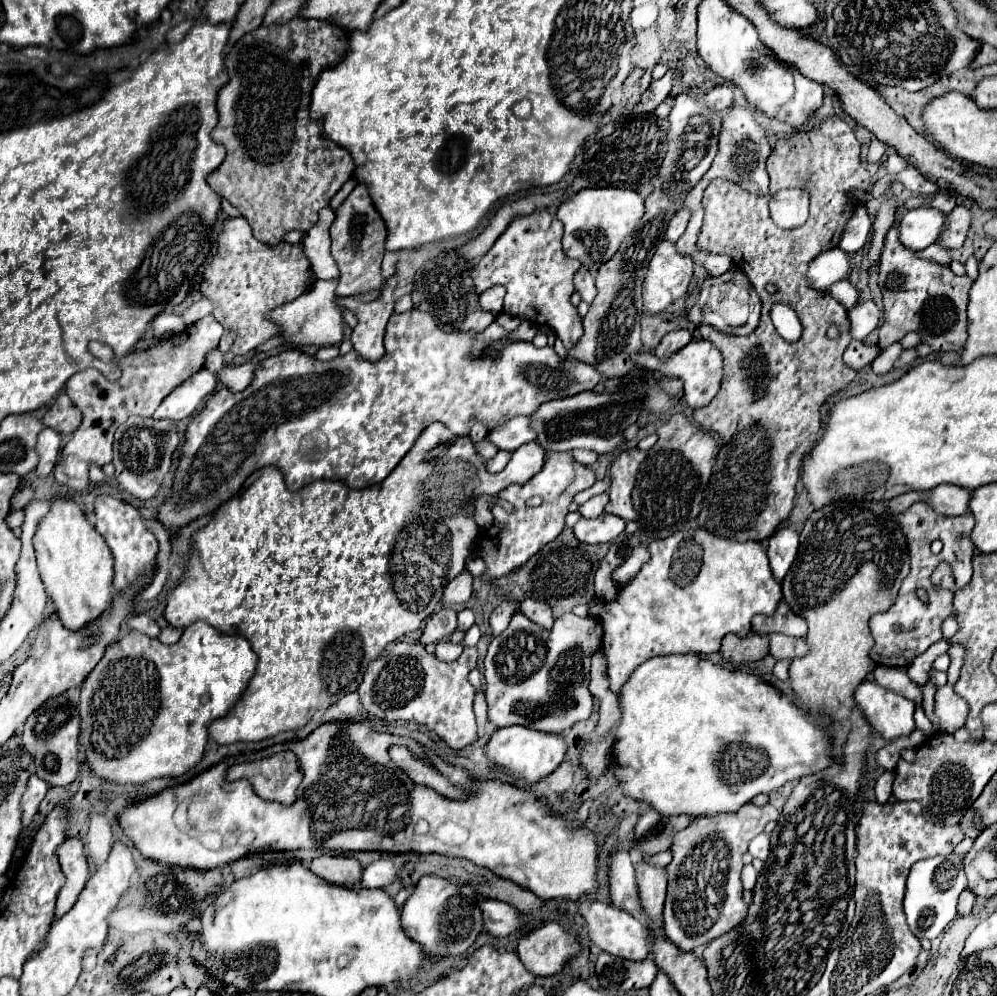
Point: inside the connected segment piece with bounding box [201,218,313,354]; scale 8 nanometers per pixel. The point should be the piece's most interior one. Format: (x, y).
(246, 279)

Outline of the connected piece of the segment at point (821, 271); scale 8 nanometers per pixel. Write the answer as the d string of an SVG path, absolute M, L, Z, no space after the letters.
M833 248L821 252L811 264L807 272L807 280L815 290L829 290L831 284L847 280L851 272L851 258L841 248Z

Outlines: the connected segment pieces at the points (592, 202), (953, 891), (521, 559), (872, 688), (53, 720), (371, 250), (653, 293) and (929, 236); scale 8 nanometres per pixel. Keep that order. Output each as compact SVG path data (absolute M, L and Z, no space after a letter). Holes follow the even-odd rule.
M585 188L563 202L557 218L563 222L563 250L569 258L577 258L585 268L599 268L621 246L621 240L633 234L643 212L643 196L633 189Z
M949 854L945 858L925 858L911 868L905 892L905 914L911 932L917 938L933 940L957 916L957 898L967 888L963 858Z
M559 452L559 454L547 454L543 468L523 486L509 486L505 488L499 498L509 502L513 506L513 512L507 512L503 506L495 504L493 506L493 528L489 530L491 536L479 536L477 538L477 554L487 562L487 570L485 576L487 578L499 578L503 574L509 574L511 570L515 570L517 566L523 566L541 546L553 542L563 526L565 526L565 516L567 516L567 508L571 504L571 498L589 488L595 482L595 474L591 468L581 466L573 460L571 452ZM541 494L541 504L535 508L527 508L525 500Z
M861 682L855 690L855 702L867 716L869 724L885 740L907 736L915 728L915 702L879 686L877 682Z
M67 694L49 698L45 706L39 706L33 712L23 730L23 748L35 758L37 776L43 778L49 786L69 786L79 772L79 712Z
M359 182L353 188L353 192L347 196L347 200L335 212L337 212L337 218L331 226L331 256L335 258L339 272L341 272L337 296L377 292L383 282L381 260L385 254L387 228L385 228L385 222L379 218L379 214L373 208L367 186Z
M663 240L657 254L649 262L649 272L643 282L643 306L645 314L657 316L669 304L685 296L693 278L693 258L687 258L675 250L675 244Z
M915 208L909 210L899 226L899 240L919 252L931 244L935 244L941 234L945 232L945 224L947 224L947 214L941 214L935 208Z

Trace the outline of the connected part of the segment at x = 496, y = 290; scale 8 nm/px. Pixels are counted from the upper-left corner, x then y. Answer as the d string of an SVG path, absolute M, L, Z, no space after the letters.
M491 286L479 296L479 304L483 310L491 314L501 314L503 312L503 298L505 298L505 288L503 286Z

